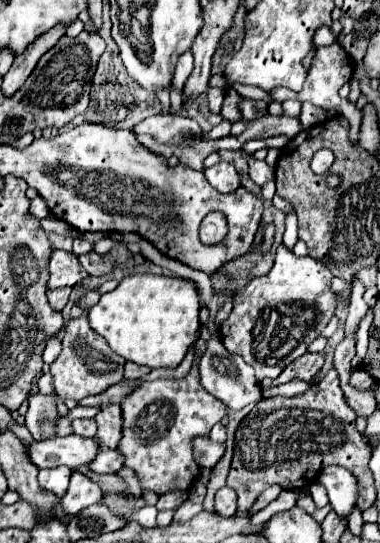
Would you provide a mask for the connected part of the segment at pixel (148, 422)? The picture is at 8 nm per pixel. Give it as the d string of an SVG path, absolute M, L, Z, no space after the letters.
M193 362L185 378L159 378L145 382L127 394L121 402L121 414L123 434L117 450L121 450L121 456L125 458L125 468L131 468L137 474L141 490L163 496L191 488L199 472L191 442L197 436L207 436L227 414L227 408L201 388L197 362Z

